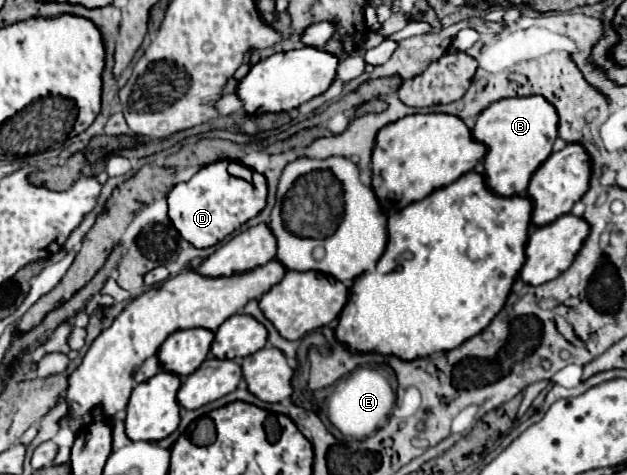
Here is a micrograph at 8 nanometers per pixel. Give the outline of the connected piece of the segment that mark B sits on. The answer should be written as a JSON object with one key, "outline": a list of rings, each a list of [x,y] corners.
{"outline":[[[541,95],[501,99],[489,105],[475,123],[473,135],[477,141],[489,147],[485,155],[485,177],[487,185],[503,197],[521,195],[527,191],[531,175],[537,167],[551,155],[553,143],[557,139],[557,111]]]}

